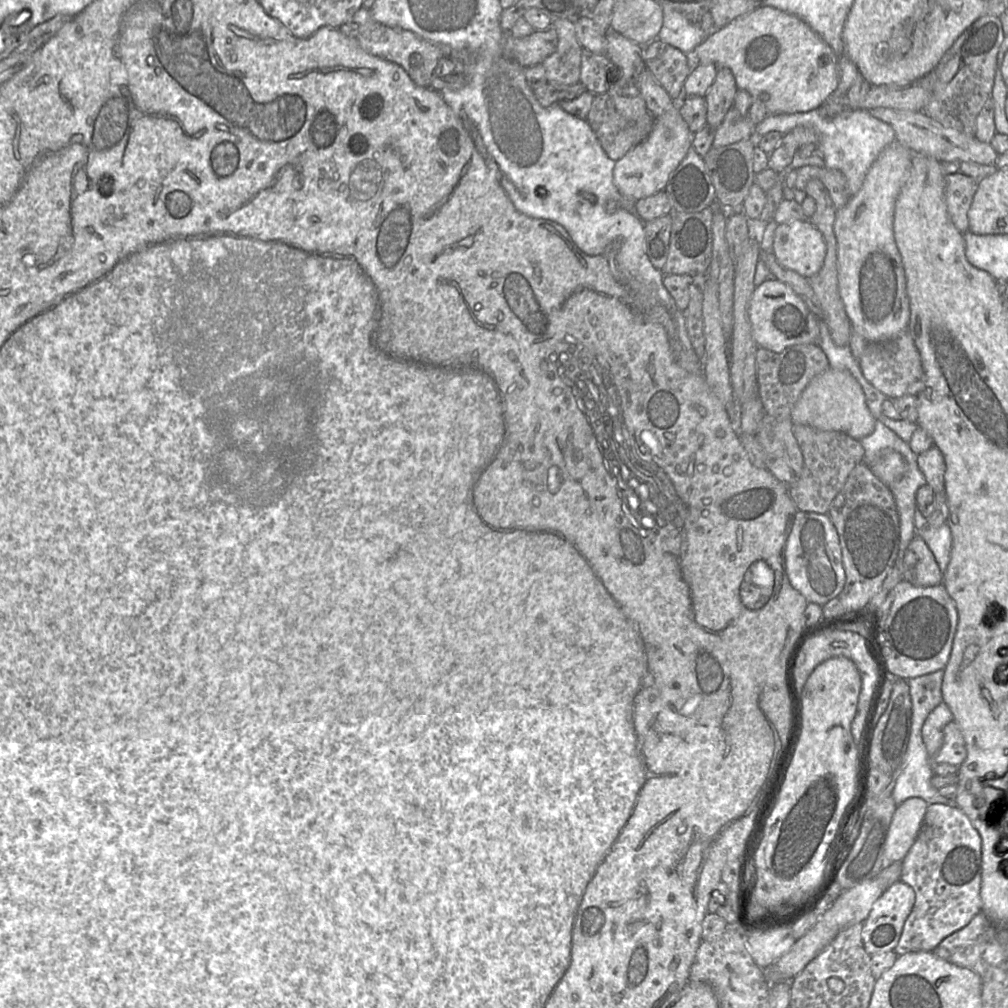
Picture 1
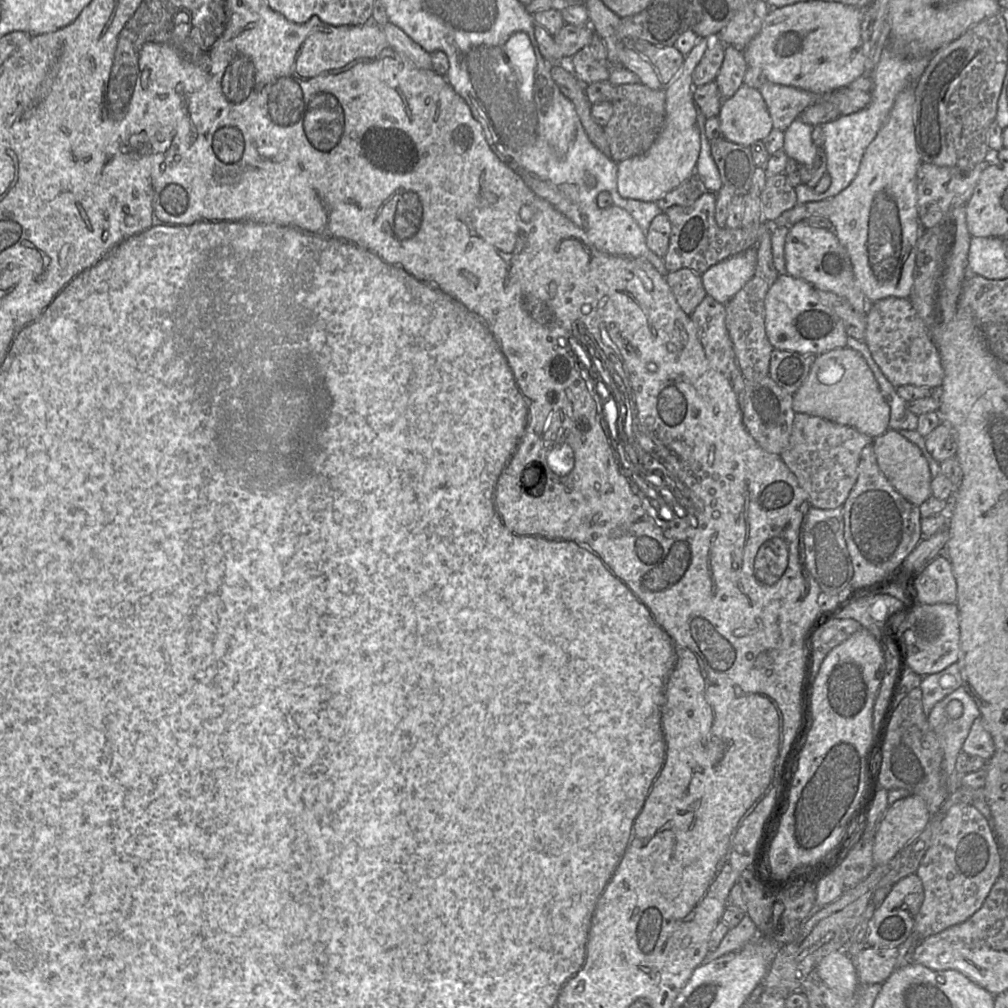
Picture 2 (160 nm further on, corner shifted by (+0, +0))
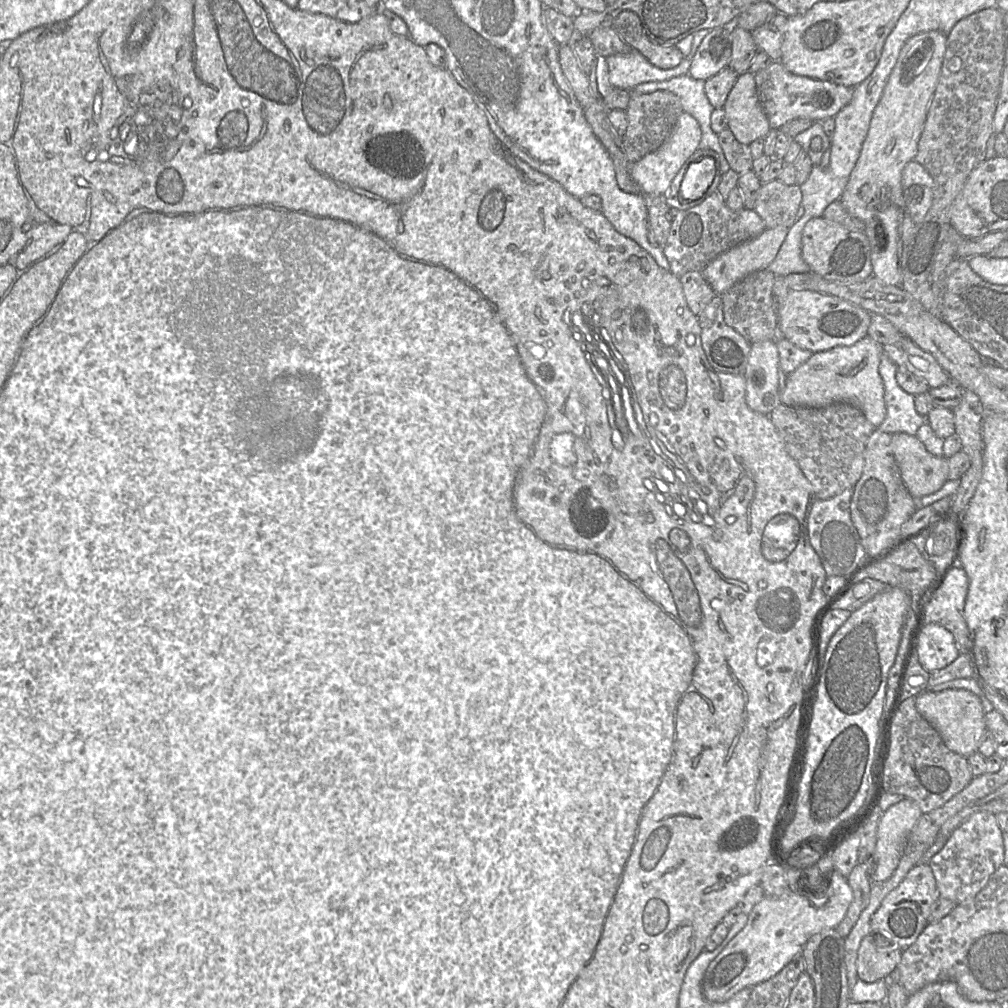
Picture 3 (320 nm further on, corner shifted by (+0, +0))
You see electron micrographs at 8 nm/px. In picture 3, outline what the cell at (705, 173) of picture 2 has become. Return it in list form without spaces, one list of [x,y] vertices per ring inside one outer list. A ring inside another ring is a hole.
[[[681,75],[665,81],[641,83],[630,89],[631,94],[647,94],[657,90],[665,90],[677,95],[683,110],[693,116],[701,127],[699,149],[713,150],[718,154],[720,173],[729,169],[729,164],[719,144],[717,134],[711,128],[711,114],[715,109],[705,94],[705,81],[696,80],[690,75]]]

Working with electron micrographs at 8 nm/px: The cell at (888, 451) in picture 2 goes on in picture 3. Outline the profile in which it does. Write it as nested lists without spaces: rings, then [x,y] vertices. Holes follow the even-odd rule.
[[[894,433],[891,444],[902,481],[915,500],[935,493],[948,480],[947,459],[929,453],[917,437]]]

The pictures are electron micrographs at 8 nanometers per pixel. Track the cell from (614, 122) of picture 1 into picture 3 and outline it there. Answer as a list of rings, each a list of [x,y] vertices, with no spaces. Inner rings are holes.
[[[657,90],[647,94],[631,94],[625,110],[628,125],[621,137],[622,150],[628,162],[637,162],[657,150],[668,139],[683,112],[679,97],[669,91]]]

